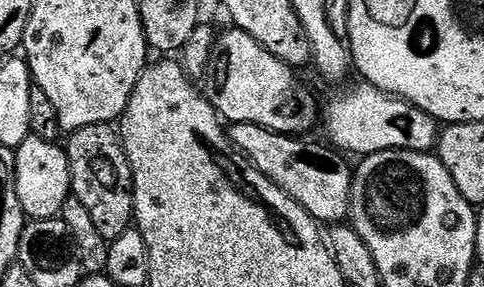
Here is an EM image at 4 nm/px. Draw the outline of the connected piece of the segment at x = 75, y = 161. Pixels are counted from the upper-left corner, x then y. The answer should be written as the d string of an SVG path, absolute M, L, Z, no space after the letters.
M90 124L74 129L65 143L67 165L71 171L70 195L91 212L100 237L113 241L133 224L133 196L123 187L132 183L131 166L119 139L118 131L111 124Z

